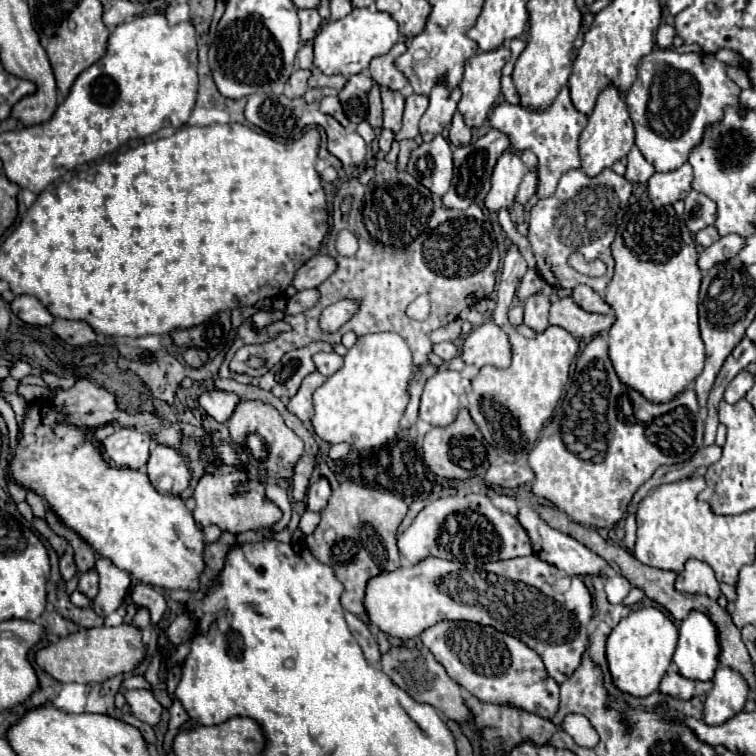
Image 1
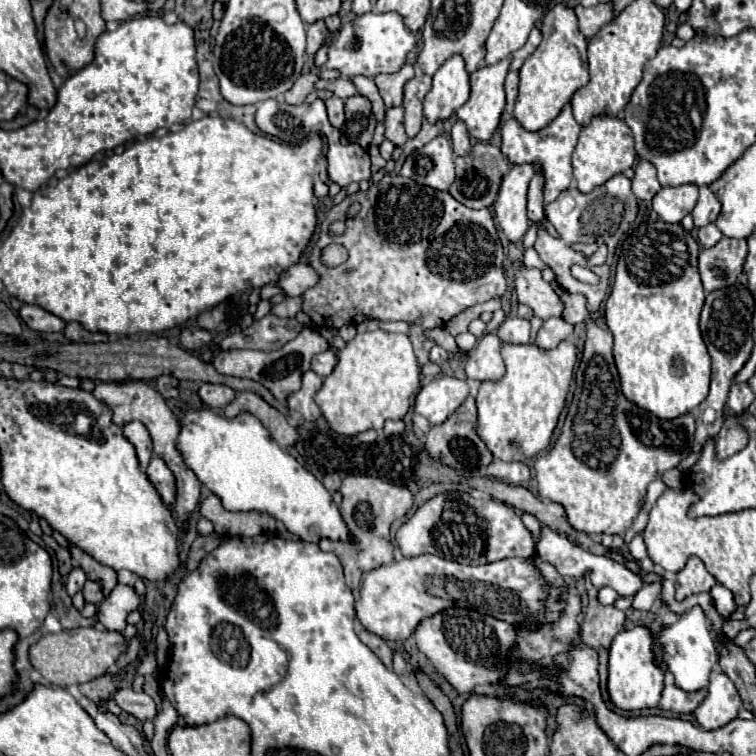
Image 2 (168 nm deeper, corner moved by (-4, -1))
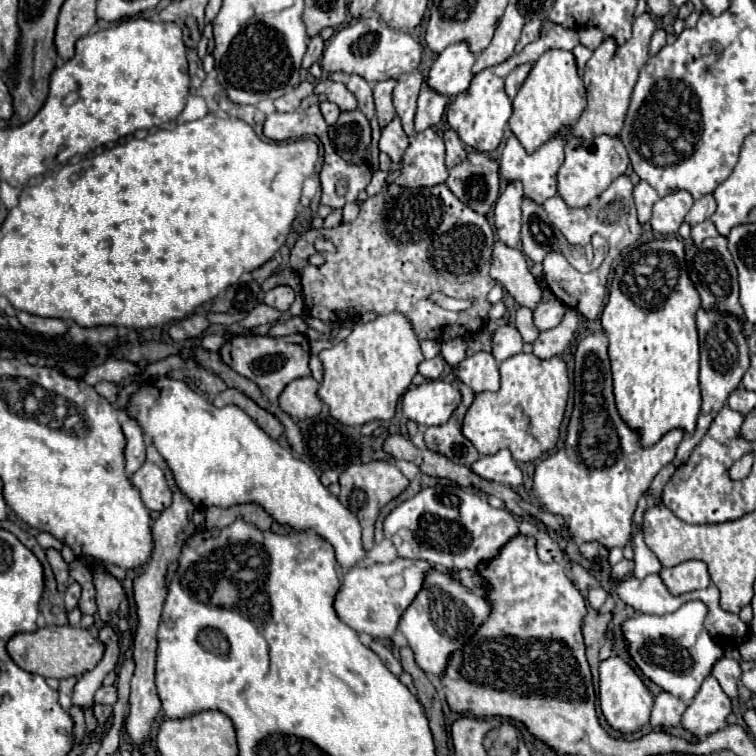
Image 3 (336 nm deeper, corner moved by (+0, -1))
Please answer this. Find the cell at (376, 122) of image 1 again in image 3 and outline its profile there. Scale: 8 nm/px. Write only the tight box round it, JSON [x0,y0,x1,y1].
[328,73,376,119]

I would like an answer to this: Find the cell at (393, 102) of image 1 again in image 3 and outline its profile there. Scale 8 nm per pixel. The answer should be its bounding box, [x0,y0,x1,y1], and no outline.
[380,117,408,161]

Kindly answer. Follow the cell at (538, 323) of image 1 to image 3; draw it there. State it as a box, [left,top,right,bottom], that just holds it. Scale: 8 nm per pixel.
[534,311,576,359]

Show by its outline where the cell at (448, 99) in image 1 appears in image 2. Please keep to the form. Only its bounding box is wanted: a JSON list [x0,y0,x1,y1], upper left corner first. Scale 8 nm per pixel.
[424,55,470,121]

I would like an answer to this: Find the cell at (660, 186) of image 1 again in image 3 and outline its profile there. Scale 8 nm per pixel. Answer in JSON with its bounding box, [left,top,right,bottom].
[652,191,692,233]

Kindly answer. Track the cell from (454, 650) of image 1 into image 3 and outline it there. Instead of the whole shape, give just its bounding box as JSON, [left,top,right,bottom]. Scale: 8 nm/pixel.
[400,569,490,677]

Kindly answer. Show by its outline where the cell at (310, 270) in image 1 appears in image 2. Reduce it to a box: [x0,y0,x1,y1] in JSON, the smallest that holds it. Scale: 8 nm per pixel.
[274,261,316,297]

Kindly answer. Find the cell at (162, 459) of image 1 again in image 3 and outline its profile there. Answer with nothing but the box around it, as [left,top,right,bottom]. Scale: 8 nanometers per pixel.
[132,461,170,511]

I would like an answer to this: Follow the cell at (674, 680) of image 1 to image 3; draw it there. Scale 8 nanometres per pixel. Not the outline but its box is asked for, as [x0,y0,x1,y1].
[650,691,686,729]

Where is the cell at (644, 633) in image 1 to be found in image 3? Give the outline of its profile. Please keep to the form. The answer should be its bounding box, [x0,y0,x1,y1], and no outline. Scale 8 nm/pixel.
[600,655,654,733]

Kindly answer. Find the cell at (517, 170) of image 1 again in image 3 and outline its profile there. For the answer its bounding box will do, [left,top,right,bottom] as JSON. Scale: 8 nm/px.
[494,181,522,247]

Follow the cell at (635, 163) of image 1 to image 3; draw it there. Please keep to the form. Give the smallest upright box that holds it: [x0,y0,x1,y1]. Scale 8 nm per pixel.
[632,181,660,225]

